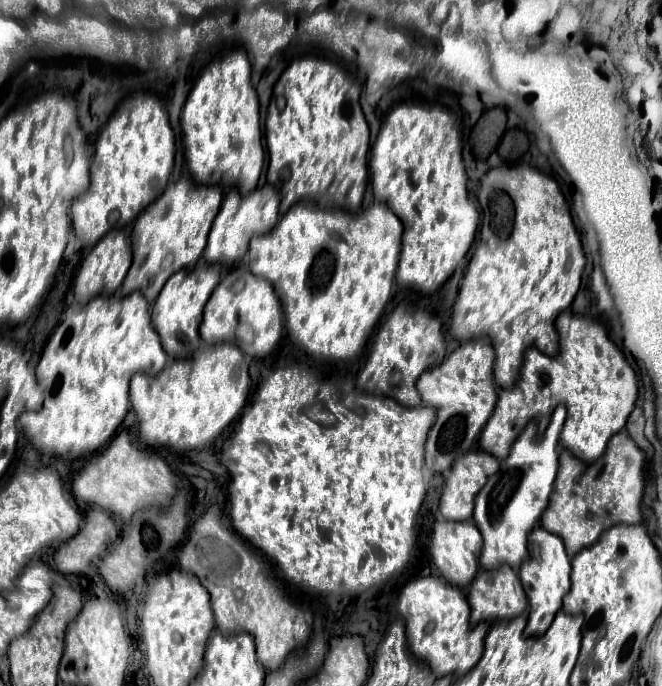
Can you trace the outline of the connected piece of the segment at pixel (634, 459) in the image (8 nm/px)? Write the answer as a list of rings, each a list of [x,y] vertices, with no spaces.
[[[626,430],[618,432],[618,436],[610,440],[610,448],[606,448],[606,456],[602,456],[598,464],[582,464],[582,460],[574,458],[570,452],[560,450],[558,476],[550,496],[550,504],[540,522],[548,532],[558,534],[564,540],[570,558],[580,550],[592,546],[614,524],[642,522],[642,464],[644,454]]]

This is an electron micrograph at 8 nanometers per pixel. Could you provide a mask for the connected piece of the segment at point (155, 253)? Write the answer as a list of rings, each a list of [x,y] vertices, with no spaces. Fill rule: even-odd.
[[[190,178],[170,182],[166,192],[158,198],[158,204],[150,204],[150,208],[146,208],[146,212],[134,222],[130,234],[132,266],[122,284],[122,296],[142,292],[148,302],[154,302],[172,274],[182,268],[194,268],[208,242],[208,232],[220,204],[220,188],[202,188],[202,184],[194,184]]]

